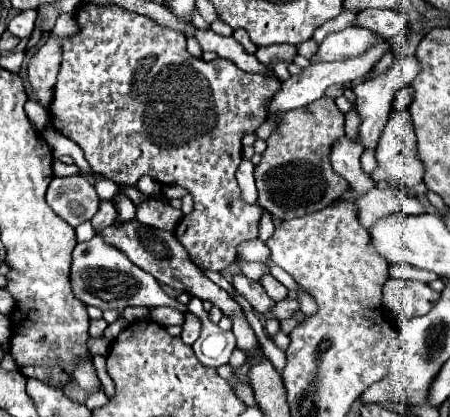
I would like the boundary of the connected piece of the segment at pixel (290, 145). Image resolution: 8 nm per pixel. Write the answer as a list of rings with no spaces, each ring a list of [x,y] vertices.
[[[321,97],[321,101],[313,101],[313,105],[305,105],[305,109],[293,109],[293,113],[285,113],[285,117],[277,117],[279,129],[267,139],[267,149],[263,153],[261,163],[255,167],[255,183],[259,191],[259,205],[269,211],[273,217],[281,221],[289,221],[295,217],[301,217],[305,213],[315,213],[319,209],[329,207],[337,197],[341,197],[347,191],[347,181],[333,173],[331,167],[331,149],[339,137],[343,137],[343,125],[345,115],[335,107],[335,101],[329,97]]]

